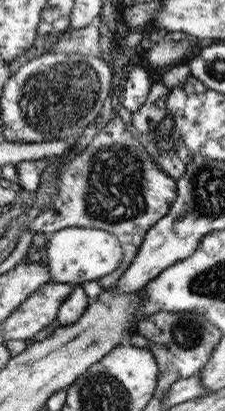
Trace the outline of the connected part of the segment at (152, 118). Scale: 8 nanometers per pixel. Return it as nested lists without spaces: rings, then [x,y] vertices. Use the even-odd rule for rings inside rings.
[[[161,81],[151,85],[145,103],[132,113],[137,131],[142,133],[153,131],[167,117],[167,96],[170,90]]]

